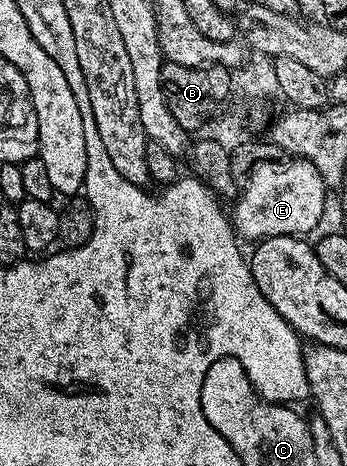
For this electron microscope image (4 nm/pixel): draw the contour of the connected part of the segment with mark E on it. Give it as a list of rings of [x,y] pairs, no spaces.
[[[288,156],[285,161],[270,161],[253,167],[253,171],[247,176],[241,192],[234,202],[235,217],[233,213],[233,229],[244,242],[258,243],[264,237],[276,237],[277,235],[289,235],[297,237],[300,235],[311,235],[319,225],[323,212],[327,209],[327,193],[329,186],[321,179],[317,167],[309,163],[306,157]]]

